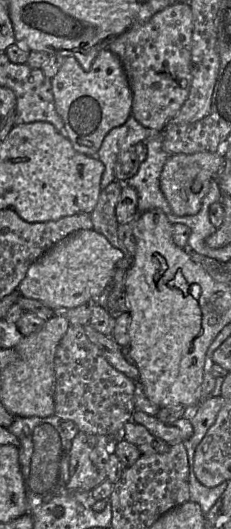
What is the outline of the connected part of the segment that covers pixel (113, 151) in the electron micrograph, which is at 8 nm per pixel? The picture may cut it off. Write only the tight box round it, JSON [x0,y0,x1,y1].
[97,115,156,189]

